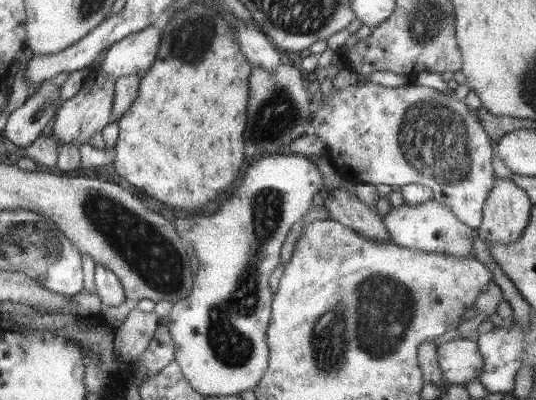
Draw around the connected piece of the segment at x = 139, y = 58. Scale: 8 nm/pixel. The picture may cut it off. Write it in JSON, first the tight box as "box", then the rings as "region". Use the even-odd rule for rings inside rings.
{"box":[98,24,161,80],"region":[[[152,24],[137,32],[129,33],[106,51],[98,68],[112,80],[136,74],[142,69],[147,70],[158,52],[160,37],[161,29],[156,29]]]}

